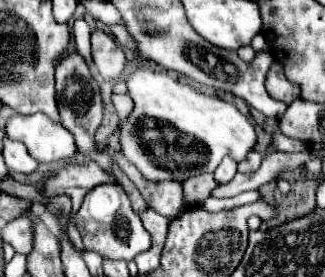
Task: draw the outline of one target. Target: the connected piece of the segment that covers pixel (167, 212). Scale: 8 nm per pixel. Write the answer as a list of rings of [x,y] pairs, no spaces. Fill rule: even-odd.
[[[118,131],[110,137],[108,147],[112,147],[116,151],[116,163],[120,165],[120,169],[132,179],[132,183],[136,185],[136,189],[142,193],[144,201],[148,203],[150,209],[154,209],[156,213],[164,215],[164,217],[176,217],[178,209],[184,203],[184,195],[182,195],[182,187],[176,181],[146,181],[138,169],[134,169],[134,165],[130,161],[124,159],[124,155],[120,153],[120,143],[118,143]]]

